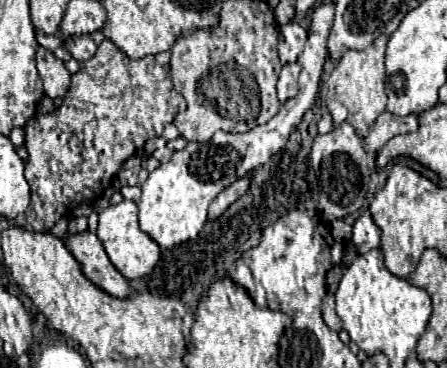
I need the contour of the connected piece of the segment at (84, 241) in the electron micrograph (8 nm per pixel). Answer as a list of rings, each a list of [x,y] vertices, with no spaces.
[[[85,230],[79,234],[67,234],[63,240],[75,260],[81,264],[81,270],[87,280],[117,298],[125,298],[131,294],[129,282],[115,270],[103,250],[101,240],[93,232]]]

